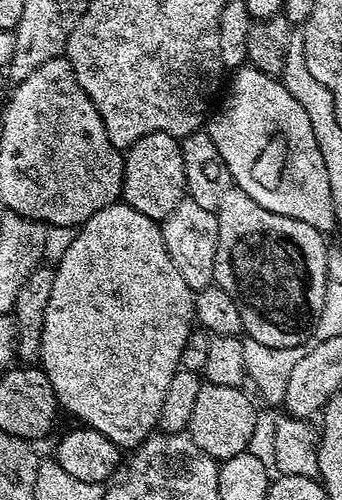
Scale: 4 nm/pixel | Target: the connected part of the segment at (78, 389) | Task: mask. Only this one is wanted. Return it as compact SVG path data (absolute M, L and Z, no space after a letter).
M119 200L108 208L100 208L96 216L77 227L78 235L72 240L68 252L56 263L54 283L52 284L52 297L48 299L48 312L44 312L44 332L42 333L42 356L40 368L48 376L48 380L54 389L54 395L58 397L59 407L66 410L74 418L79 418L79 423L85 424L89 429L100 432L112 440L119 448L137 448L155 433L160 408L164 405L164 396L168 392L168 384L172 384L172 376L180 368L180 352L184 348L184 340L188 340L190 331L195 325L194 295L195 291L184 284L184 276L176 272L176 264L172 264L172 256L168 256L168 248L164 248L164 236L162 227L155 219L144 216L144 212L136 212L136 208L127 206Z

